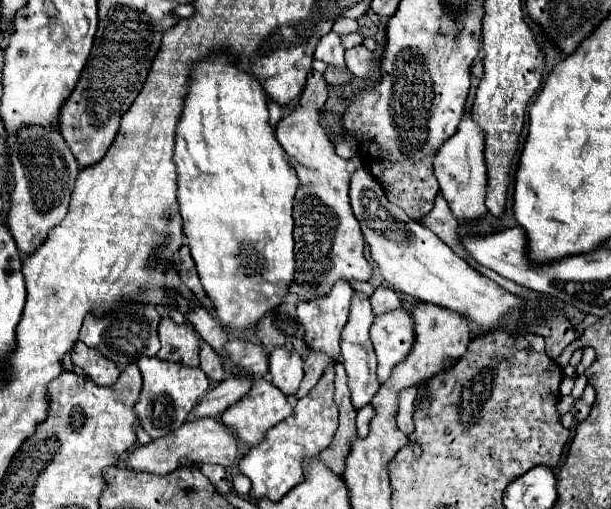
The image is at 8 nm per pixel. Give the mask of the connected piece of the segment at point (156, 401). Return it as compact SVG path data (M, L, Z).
M140 355L136 365L142 371L144 387L142 387L142 393L134 411L142 423L142 429L152 439L160 439L186 423L188 413L198 405L202 395L208 391L210 379L200 367L184 367L182 363L170 363L158 357Z

